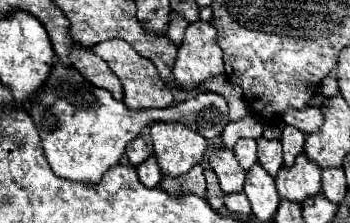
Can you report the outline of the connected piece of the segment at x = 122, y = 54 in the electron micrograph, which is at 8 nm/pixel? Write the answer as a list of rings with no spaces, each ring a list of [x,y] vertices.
[[[111,39],[111,41],[97,43],[95,47],[91,47],[91,51],[95,55],[99,55],[103,61],[107,61],[111,71],[121,79],[123,91],[125,91],[123,103],[129,109],[149,109],[149,107],[169,107],[171,105],[173,95],[167,89],[167,85],[159,79],[157,67],[149,59],[141,57],[139,53],[135,53],[129,43],[125,43],[123,39]]]

